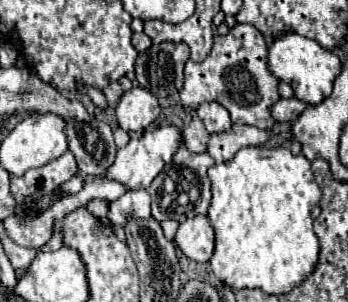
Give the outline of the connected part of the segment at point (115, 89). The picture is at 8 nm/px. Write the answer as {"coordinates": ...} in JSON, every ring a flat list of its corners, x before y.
{"coordinates":[[111,82,111,84,107,84,107,86,103,88,103,94,105,94,109,106,115,106,115,104,119,102,121,94,123,94,123,88,121,88,119,82]]}

